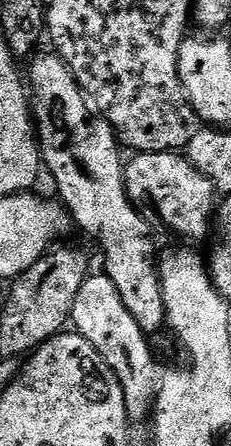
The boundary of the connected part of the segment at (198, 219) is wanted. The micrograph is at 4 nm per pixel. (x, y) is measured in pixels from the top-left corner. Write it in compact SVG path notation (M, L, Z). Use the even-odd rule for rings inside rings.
M139 152L134 160L124 165L125 193L133 204L134 210L148 222L150 229L162 228L181 240L201 240L210 235L211 221L215 216L215 189L213 183L204 176L184 155L175 152Z

